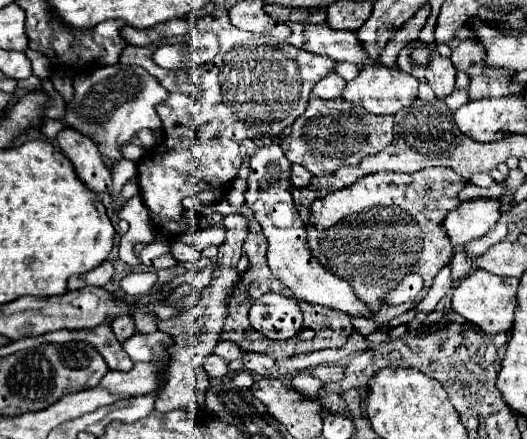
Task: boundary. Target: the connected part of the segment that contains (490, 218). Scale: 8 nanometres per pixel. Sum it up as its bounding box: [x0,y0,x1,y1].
[445,197,501,247]

